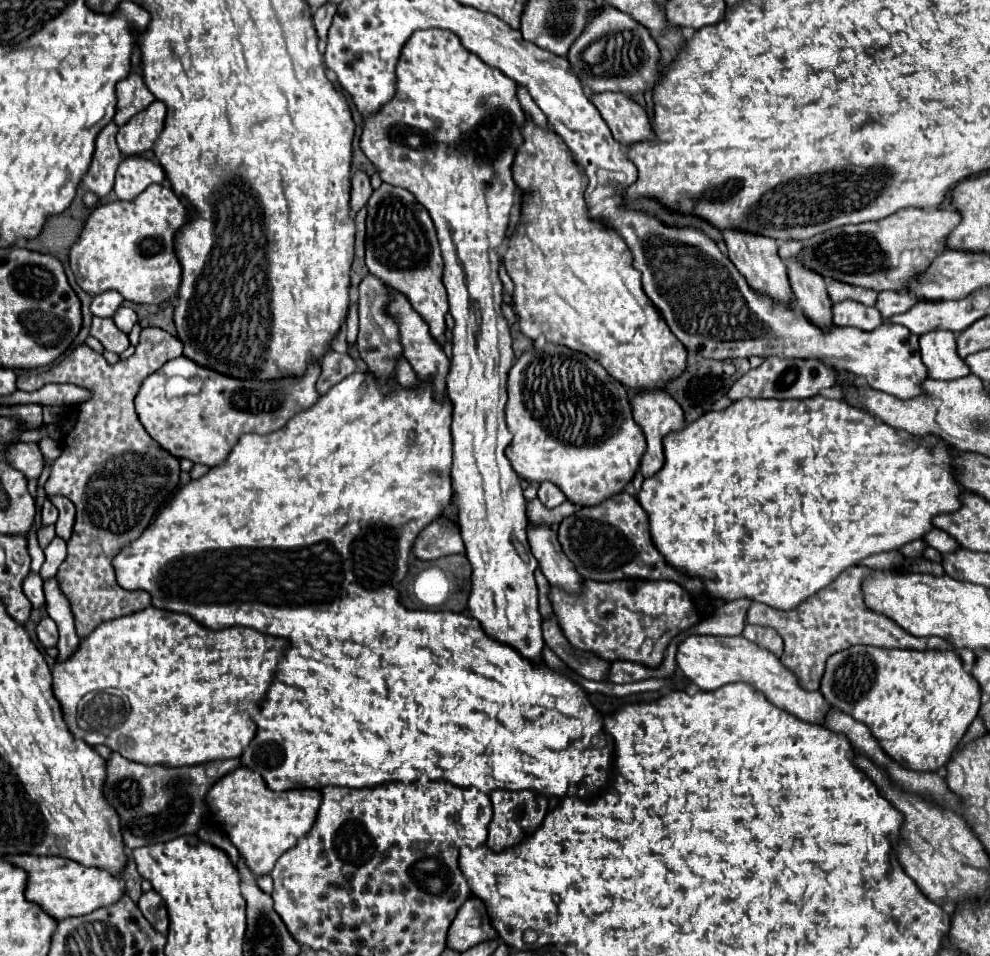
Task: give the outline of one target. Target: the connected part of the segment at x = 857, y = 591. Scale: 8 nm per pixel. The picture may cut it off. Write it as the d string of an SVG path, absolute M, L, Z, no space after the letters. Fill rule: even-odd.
M866 566L846 568L830 586L820 594L802 602L794 610L776 610L762 602L752 602L748 610L748 622L758 626L774 628L784 640L784 654L780 662L798 678L798 684L804 690L818 690L820 678L824 672L824 662L830 654L850 648L850 644L872 644L882 648L910 648L910 650L948 650L950 644L942 638L918 638L902 630L892 618L882 616L870 610L862 596L862 582L870 572L876 572Z

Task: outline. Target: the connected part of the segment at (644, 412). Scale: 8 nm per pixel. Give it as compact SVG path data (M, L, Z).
M664 390L664 392L640 392L640 394L634 394L632 396L632 414L634 414L634 420L636 424L642 428L646 440L648 440L648 448L646 448L646 454L640 462L640 472L644 478L650 478L654 476L662 464L664 464L664 436L668 436L670 432L680 432L684 426L686 426L686 420L684 420L684 410L680 408L680 404Z

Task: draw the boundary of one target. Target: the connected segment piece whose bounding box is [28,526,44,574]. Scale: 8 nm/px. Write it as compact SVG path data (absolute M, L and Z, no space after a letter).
M36 526L32 528L32 534L30 534L30 538L28 538L28 552L30 552L30 556L32 556L32 570L38 574L38 570L40 570L42 564L44 564L44 552L42 552L42 548L38 546L38 540L36 540Z

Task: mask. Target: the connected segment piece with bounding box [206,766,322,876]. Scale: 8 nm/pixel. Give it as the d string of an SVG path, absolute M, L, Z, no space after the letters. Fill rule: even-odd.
M242 766L230 772L226 778L218 780L218 784L214 784L214 788L210 790L210 796L206 796L206 800L210 800L212 820L222 824L232 844L244 856L246 866L256 876L260 876L272 872L276 860L286 850L296 846L296 842L312 830L318 808L322 804L322 792L320 790L274 792L266 786L264 778L258 772Z

